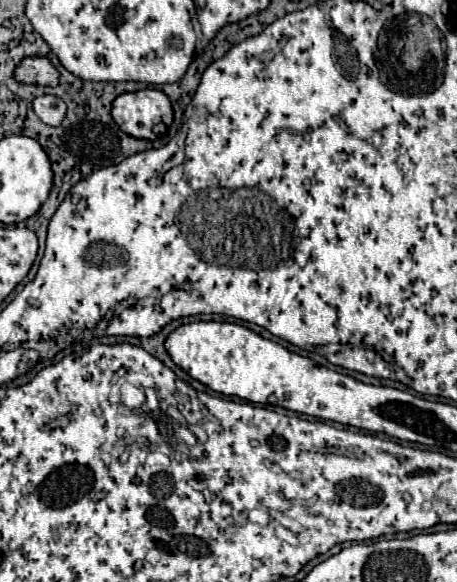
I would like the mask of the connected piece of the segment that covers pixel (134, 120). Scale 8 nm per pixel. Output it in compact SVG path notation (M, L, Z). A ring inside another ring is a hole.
M143 89L135 93L123 93L113 101L113 121L119 129L135 139L155 141L153 127L173 123L173 109L169 97L159 89Z

